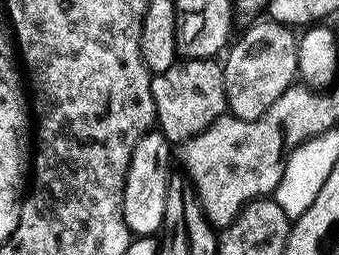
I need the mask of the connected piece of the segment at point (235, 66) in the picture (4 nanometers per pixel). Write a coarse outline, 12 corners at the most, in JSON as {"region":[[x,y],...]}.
{"region":[[255,23],[223,58],[228,113],[248,122],[299,78],[298,35]]}

